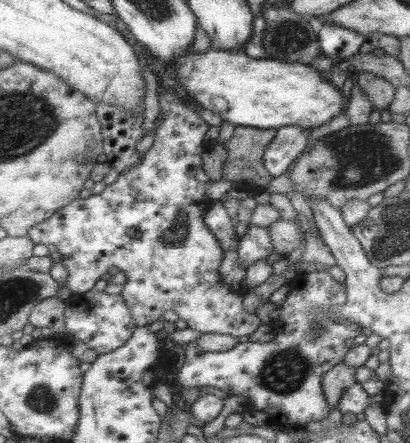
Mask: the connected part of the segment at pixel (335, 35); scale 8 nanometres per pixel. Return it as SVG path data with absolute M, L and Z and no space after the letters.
M324 22L318 39L321 53L328 57L348 57L359 53L360 46L367 40L364 35L338 24Z

